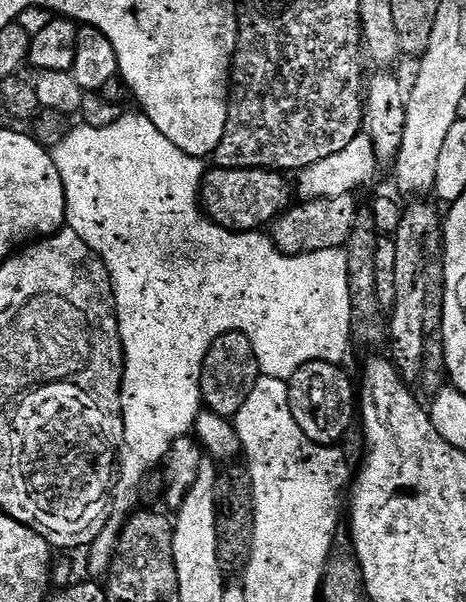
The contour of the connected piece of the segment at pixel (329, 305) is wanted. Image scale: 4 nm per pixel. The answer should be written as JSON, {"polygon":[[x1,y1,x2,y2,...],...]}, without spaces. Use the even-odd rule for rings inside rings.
{"polygon":[[126,113,119,114,117,121,107,127,87,127,85,125,78,125,78,128,67,130,64,141,60,141,60,145,56,145,52,148,52,154,54,157,54,164,56,169,60,173,60,181,64,181,64,197,66,198,66,227,69,230,74,231,85,241,87,245,95,251,100,258,104,261,104,265,108,269,110,274,110,280,112,281,112,289,114,290,114,312,118,314,118,332,122,338,122,356,126,359,126,366,122,368,122,424,124,425,124,433,122,434,122,446,120,448,120,474,116,479,116,490,112,495,112,510,110,513,110,519,106,523,106,528,101,531,96,537,96,541,90,544,88,548,88,554,90,554,90,560,87,561,86,567,90,570,89,578,94,581,101,580,103,577,109,575,110,566,114,560,114,550,118,544,118,537,122,533,122,527,126,524,128,516,135,510,136,504,134,504,134,495,130,491,134,491,142,483,142,478,146,475,146,467,150,467,153,463,161,464,165,460,166,453,170,448,170,444,175,443,178,439,185,439,193,432,195,421,198,419,198,415,202,410,202,387,199,385,200,373,203,369,204,357,207,356,208,349,211,348,212,341,216,341,216,337,220,337,224,333,229,331,239,331,244,333,244,337,248,337,248,341,252,341,252,349,256,353,256,361,258,362,259,372,263,376,272,379,284,379,289,381,295,373,304,365,309,363,333,363,335,365,341,364,342,358,346,355,346,350,352,347,352,336,350,333,350,298,348,297,348,257,345,250,342,249,324,249,323,251,308,251,302,255,286,255,274,244,273,239,269,234,259,233,258,231,229,231,223,227,217,227,214,222,206,218,206,212,202,210,202,204,200,202,200,188,202,186,202,176,204,174,204,166,202,167,203,160,196,155,189,155,184,153,184,149,176,149,176,145,172,145,172,141,168,141,168,137,164,137,164,133,160,133,160,129,156,129,156,125,152,125,152,121,146,114,137,113,138,115,126,115]]}

